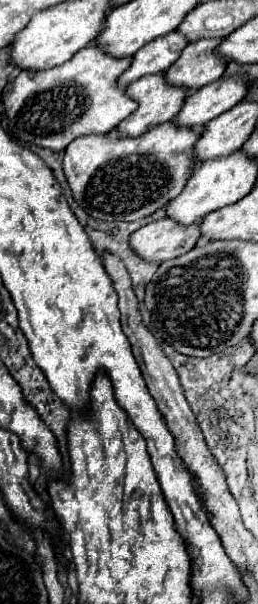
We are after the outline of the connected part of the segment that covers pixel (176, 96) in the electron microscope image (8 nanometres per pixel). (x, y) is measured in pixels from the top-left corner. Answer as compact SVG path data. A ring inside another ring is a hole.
M148 75L148 79L138 79L132 87L126 87L126 95L138 103L138 109L114 129L118 139L140 137L150 127L172 121L172 115L184 103L186 89L164 87L164 75Z

